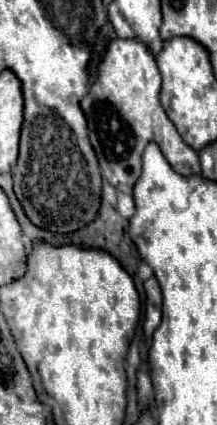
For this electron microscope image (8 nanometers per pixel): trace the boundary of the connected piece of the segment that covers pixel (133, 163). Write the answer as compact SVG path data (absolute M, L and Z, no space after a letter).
M114 38L106 42L106 50L98 62L96 82L80 102L88 122L90 144L98 156L100 174L124 194L132 194L142 168L142 150L148 142L160 146L176 172L186 176L200 172L198 152L182 140L160 104L160 84L156 58L148 44L134 38Z

